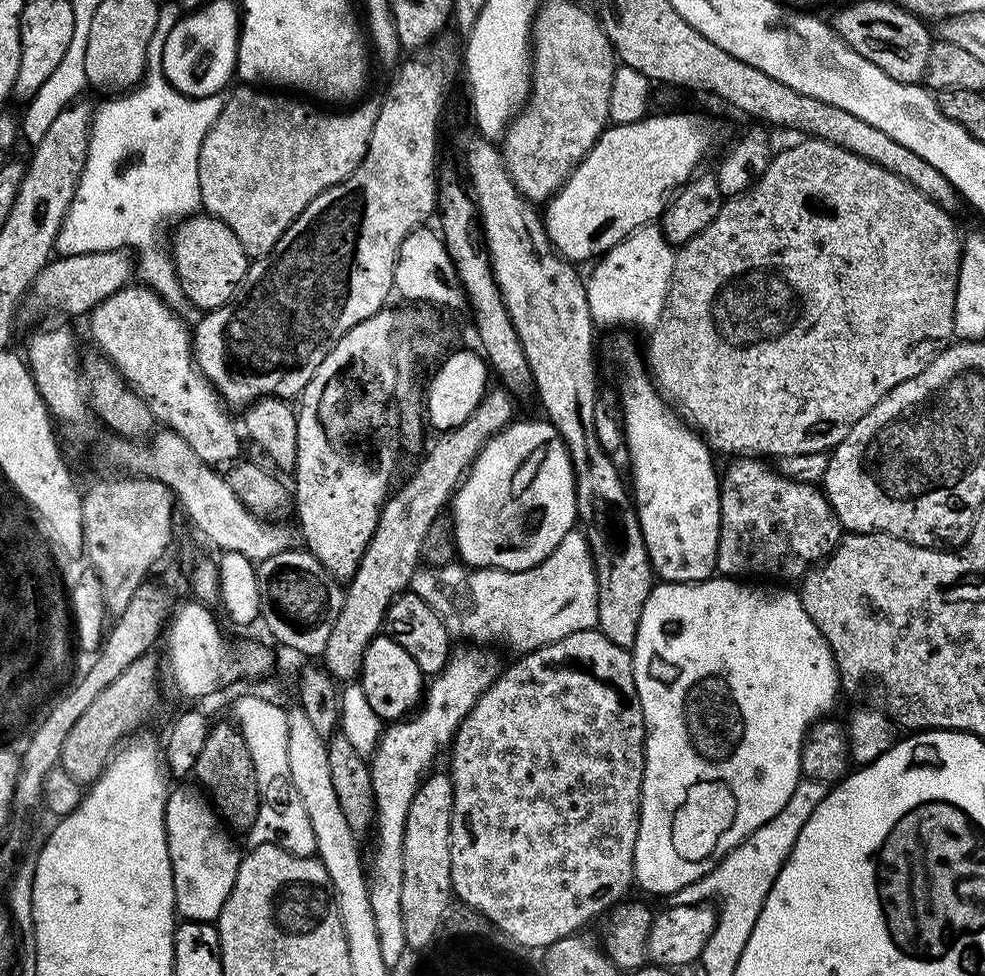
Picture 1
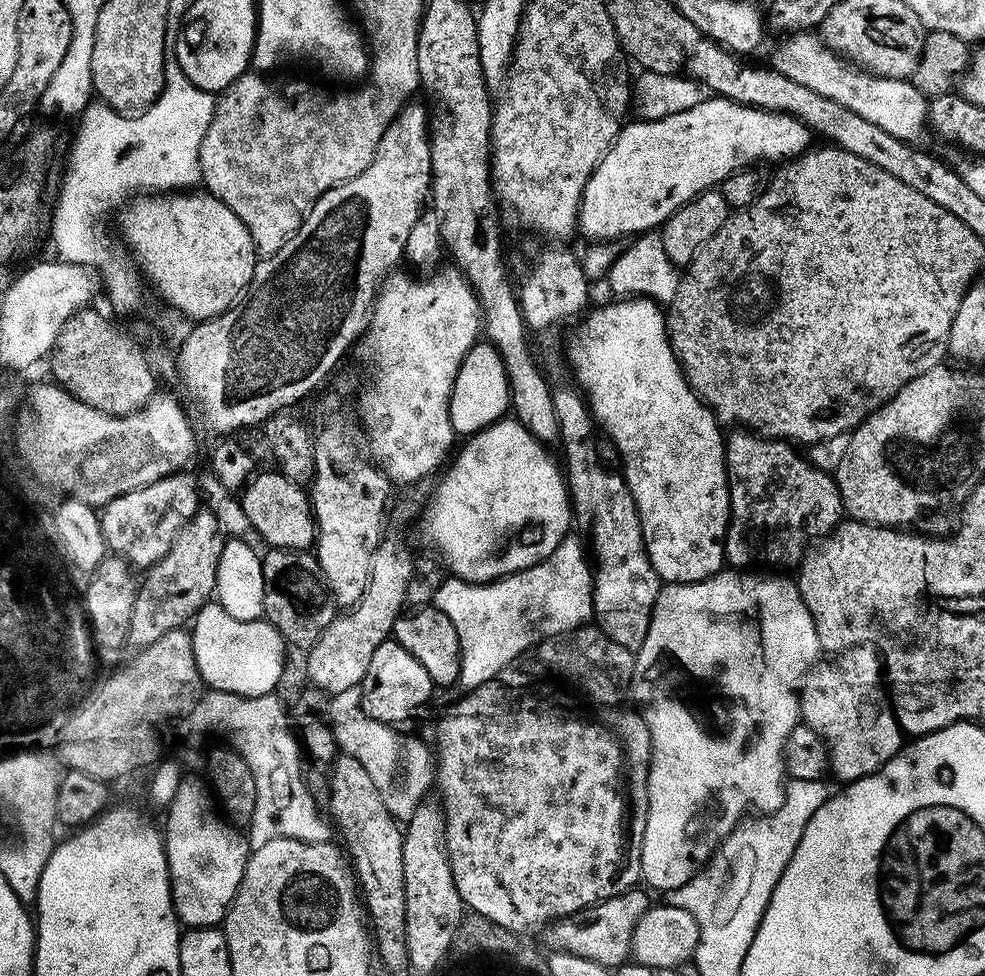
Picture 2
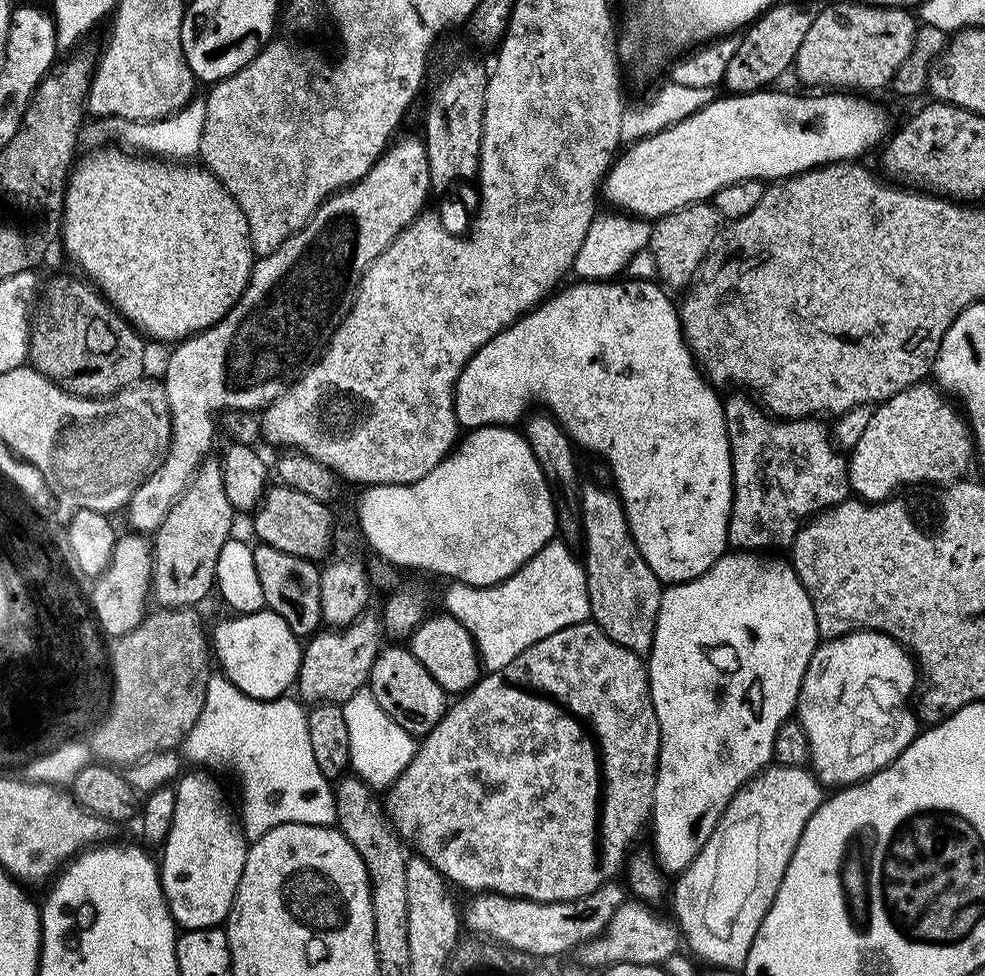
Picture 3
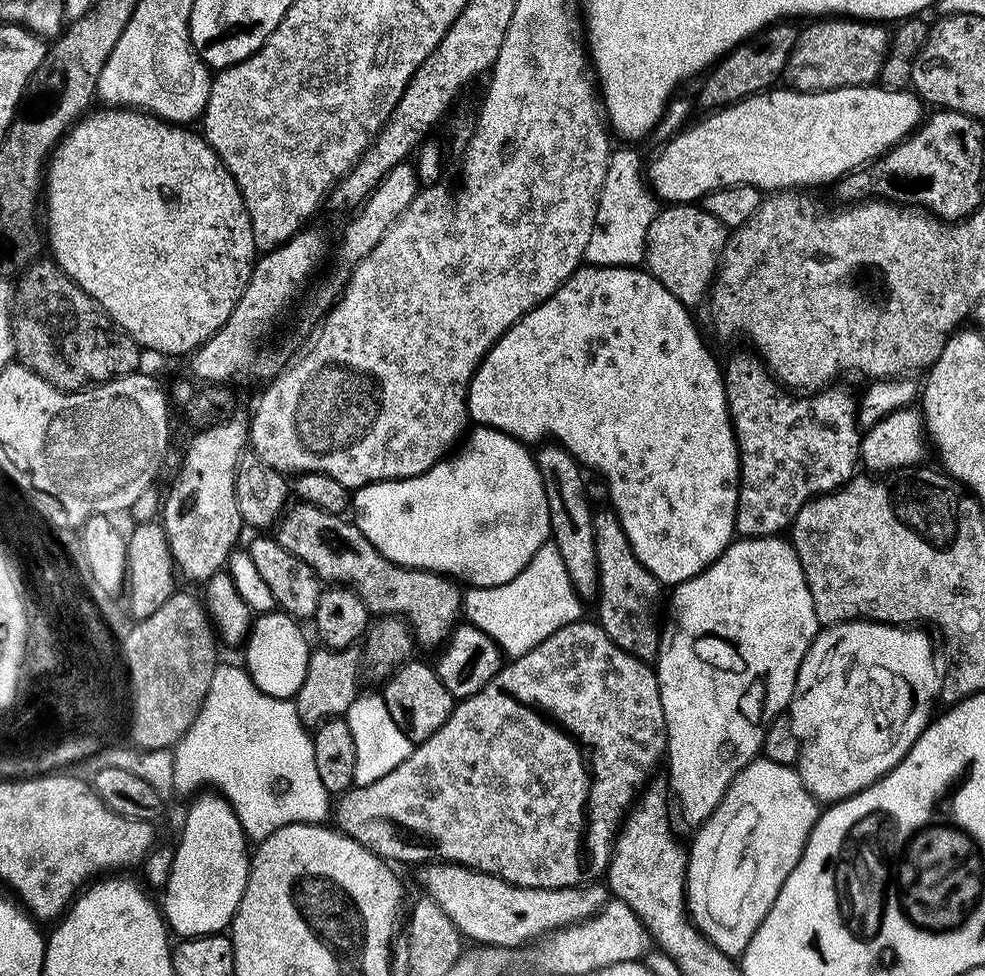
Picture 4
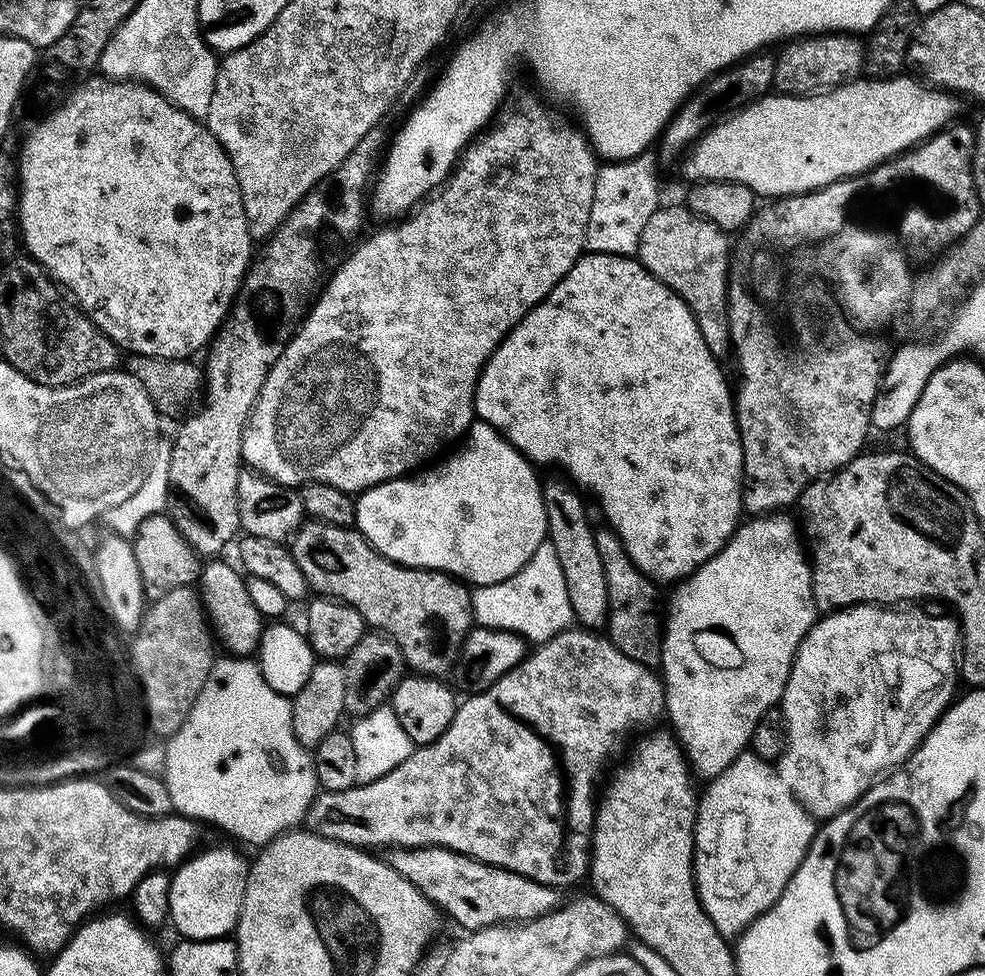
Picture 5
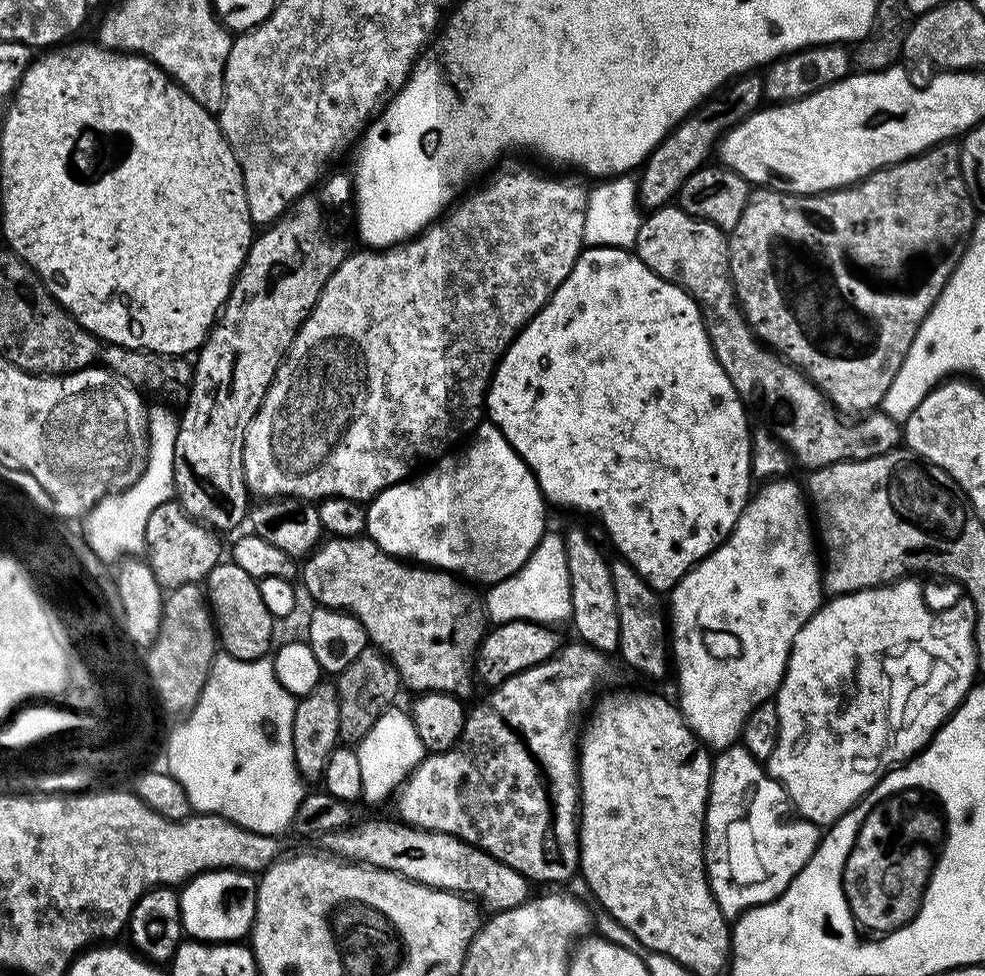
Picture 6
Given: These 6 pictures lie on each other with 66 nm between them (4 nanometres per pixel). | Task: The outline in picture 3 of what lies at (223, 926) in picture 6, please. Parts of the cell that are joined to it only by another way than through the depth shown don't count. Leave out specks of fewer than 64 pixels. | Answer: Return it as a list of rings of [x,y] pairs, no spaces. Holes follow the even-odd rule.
[[[208,770],[185,771],[175,781],[176,805],[170,834],[159,857],[160,884],[172,918],[181,929],[223,925],[236,902],[238,882],[250,844],[241,821],[224,801],[224,792]]]

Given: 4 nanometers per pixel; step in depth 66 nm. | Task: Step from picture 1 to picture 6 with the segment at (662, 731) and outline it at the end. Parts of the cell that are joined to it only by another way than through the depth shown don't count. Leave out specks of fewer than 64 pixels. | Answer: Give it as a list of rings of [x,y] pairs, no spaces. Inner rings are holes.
[[[773,478],[761,483],[742,510],[732,533],[726,539],[720,541],[712,549],[710,555],[703,556],[682,579],[677,580],[676,585],[673,586],[670,595],[667,597],[669,600],[666,600],[666,608],[670,613],[670,656],[674,661],[676,684],[680,687],[678,707],[685,722],[692,728],[692,733],[697,740],[700,741],[701,745],[712,750],[731,748],[733,744],[737,743],[740,740],[740,731],[744,728],[746,718],[758,705],[773,699],[776,689],[780,686],[780,680],[784,676],[784,670],[788,665],[788,655],[798,630],[816,613],[816,609],[822,603],[822,560],[817,549],[816,552],[812,549],[814,528],[810,523],[810,508],[806,503],[806,496],[801,485],[799,488],[798,485],[786,481],[787,479],[784,478]]]

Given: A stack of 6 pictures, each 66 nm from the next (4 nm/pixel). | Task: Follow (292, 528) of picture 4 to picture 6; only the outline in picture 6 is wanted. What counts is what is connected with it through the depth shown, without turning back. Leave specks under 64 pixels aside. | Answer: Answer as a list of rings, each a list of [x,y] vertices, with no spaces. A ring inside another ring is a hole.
[[[364,536],[325,539],[308,553],[303,564],[304,588],[316,599],[315,603],[325,608],[339,608],[356,619],[364,627],[369,645],[396,667],[405,689],[413,688],[416,694],[450,692],[454,696],[467,697],[474,685],[474,657],[486,631],[486,613],[481,597],[459,584],[464,582],[453,573],[405,562],[382,551]]]

